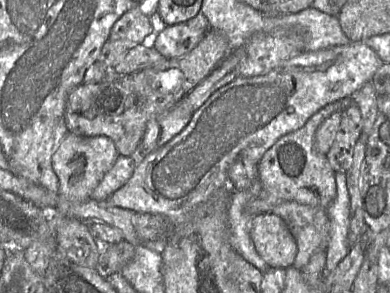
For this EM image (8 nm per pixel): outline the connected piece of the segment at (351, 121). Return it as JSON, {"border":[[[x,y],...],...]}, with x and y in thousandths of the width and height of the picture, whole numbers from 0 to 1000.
{"border":[[[908,348],[879,382],[838,543],[859,587],[887,590],[903,567],[913,485],[928,457],[931,410],[923,369]]]}

